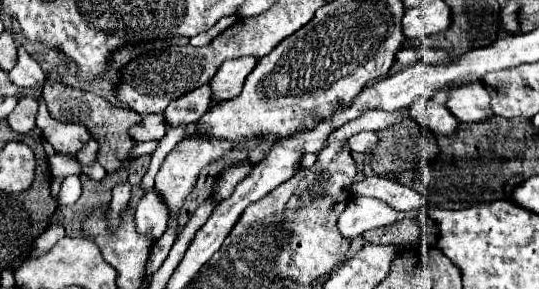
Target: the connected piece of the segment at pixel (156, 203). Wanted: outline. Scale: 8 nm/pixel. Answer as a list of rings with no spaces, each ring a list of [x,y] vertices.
[[[156,189],[146,191],[136,207],[136,229],[152,239],[160,239],[168,225],[168,207]]]

